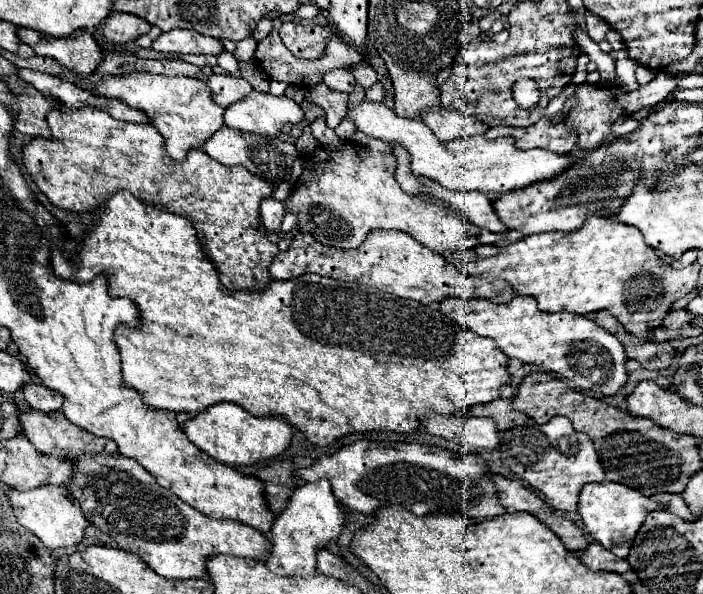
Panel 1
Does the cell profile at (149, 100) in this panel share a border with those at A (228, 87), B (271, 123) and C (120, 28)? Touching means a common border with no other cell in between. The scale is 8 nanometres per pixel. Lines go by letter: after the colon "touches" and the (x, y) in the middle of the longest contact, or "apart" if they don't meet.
A: touches (212, 95)
B: touches (223, 116)
C: apart

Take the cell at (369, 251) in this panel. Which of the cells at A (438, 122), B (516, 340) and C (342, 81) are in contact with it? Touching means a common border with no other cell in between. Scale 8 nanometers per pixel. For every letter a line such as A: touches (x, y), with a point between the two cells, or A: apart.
A: apart
B: touches (476, 298)
C: apart

